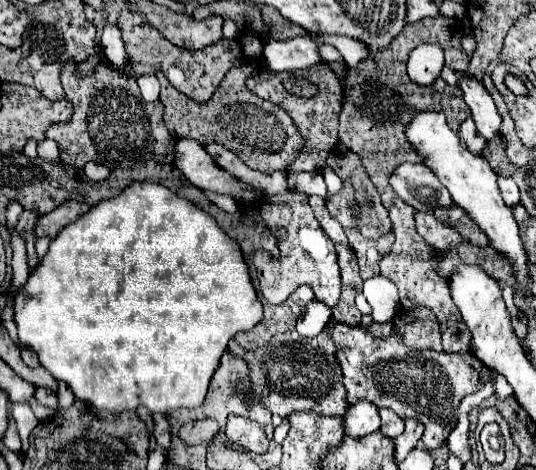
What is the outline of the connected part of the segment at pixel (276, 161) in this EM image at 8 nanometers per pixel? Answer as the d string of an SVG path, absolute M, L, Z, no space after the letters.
M233 67L225 79L221 81L217 93L207 103L195 103L193 99L179 93L173 85L169 85L167 77L163 73L157 73L157 79L161 83L161 101L165 105L163 121L169 133L175 139L193 139L201 145L207 143L221 143L227 149L231 149L239 159L257 171L273 173L273 171L285 171L285 165L289 165L301 147L301 135L297 133L297 127L293 125L293 119L275 103L263 101L245 85L245 67Z

